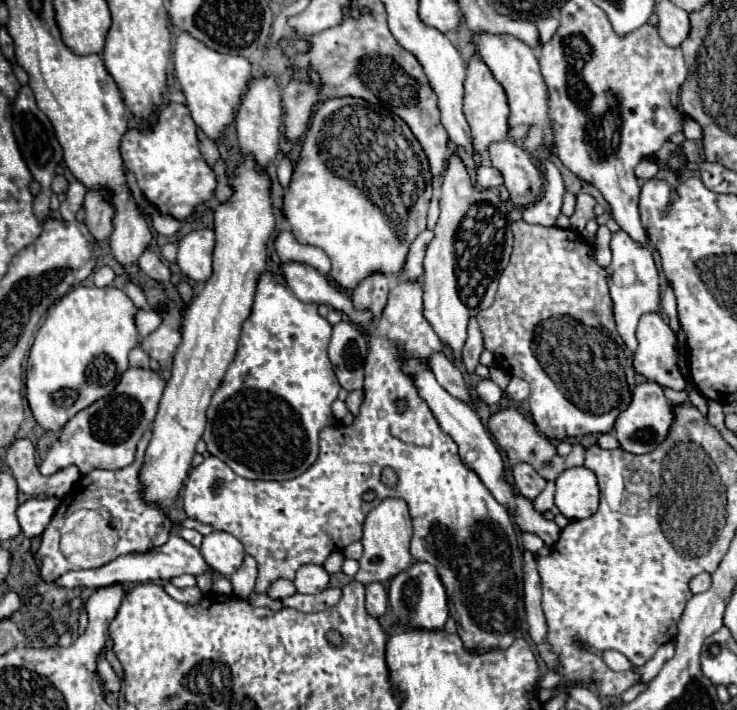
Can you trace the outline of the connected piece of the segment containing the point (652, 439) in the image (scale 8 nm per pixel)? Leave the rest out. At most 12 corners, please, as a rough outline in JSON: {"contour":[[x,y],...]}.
{"contour":[[659,383],[635,387],[615,435],[645,455],[667,439],[675,411]]}

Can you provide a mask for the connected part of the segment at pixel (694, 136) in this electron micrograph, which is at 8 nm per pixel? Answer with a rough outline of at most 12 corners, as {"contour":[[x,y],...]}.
{"contour":[[683,117],[683,135],[701,139],[701,127],[691,117]]}

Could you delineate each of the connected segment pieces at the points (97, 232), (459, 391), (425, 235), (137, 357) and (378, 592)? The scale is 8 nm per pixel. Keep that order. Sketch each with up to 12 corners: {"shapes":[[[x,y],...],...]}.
{"shapes":[[[107,193],[85,195],[85,225],[105,243],[111,235],[113,207]],[[433,353],[431,371],[455,399],[473,407],[463,373],[445,357]],[[425,229],[411,243],[405,277],[423,275],[423,257],[435,233]],[[141,347],[129,355],[131,367],[149,367],[149,355]],[[381,583],[367,591],[367,613],[381,617],[387,611],[387,591]]]}

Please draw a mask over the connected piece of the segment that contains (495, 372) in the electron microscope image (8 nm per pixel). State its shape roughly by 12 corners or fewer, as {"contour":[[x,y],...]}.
{"contour":[[491,365],[491,379],[507,391],[511,375]]}

